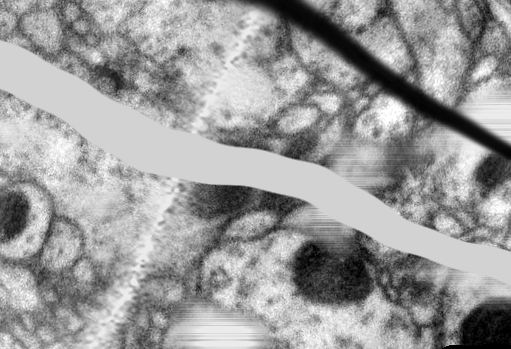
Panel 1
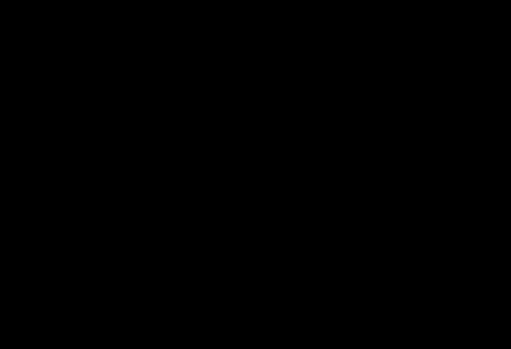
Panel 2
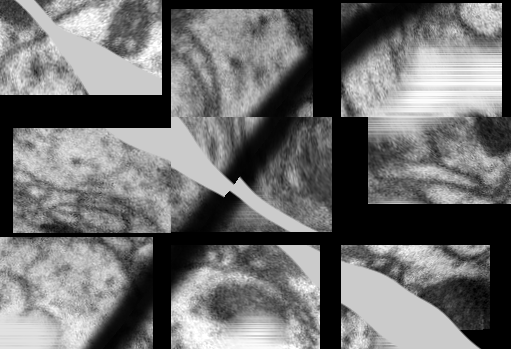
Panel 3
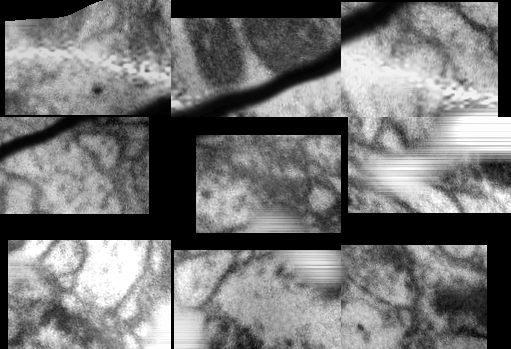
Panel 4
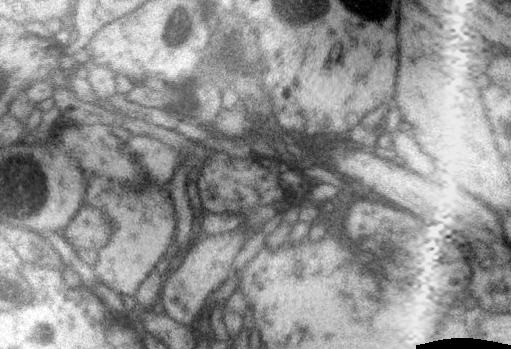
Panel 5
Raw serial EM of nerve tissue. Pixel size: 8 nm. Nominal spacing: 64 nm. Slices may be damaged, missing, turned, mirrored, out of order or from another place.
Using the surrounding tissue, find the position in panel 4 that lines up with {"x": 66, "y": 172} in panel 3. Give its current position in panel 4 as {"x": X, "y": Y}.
{"x": 73, "y": 108}

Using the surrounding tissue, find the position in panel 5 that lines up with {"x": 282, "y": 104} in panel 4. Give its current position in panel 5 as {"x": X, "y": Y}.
{"x": 332, "y": 103}

